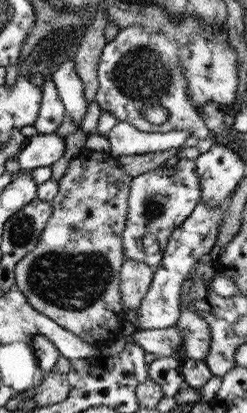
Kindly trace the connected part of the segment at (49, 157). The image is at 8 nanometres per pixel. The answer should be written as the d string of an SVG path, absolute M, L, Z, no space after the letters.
M56 132L40 134L31 137L22 152L18 154L17 161L23 170L34 170L43 166L52 166L66 150L64 138Z

